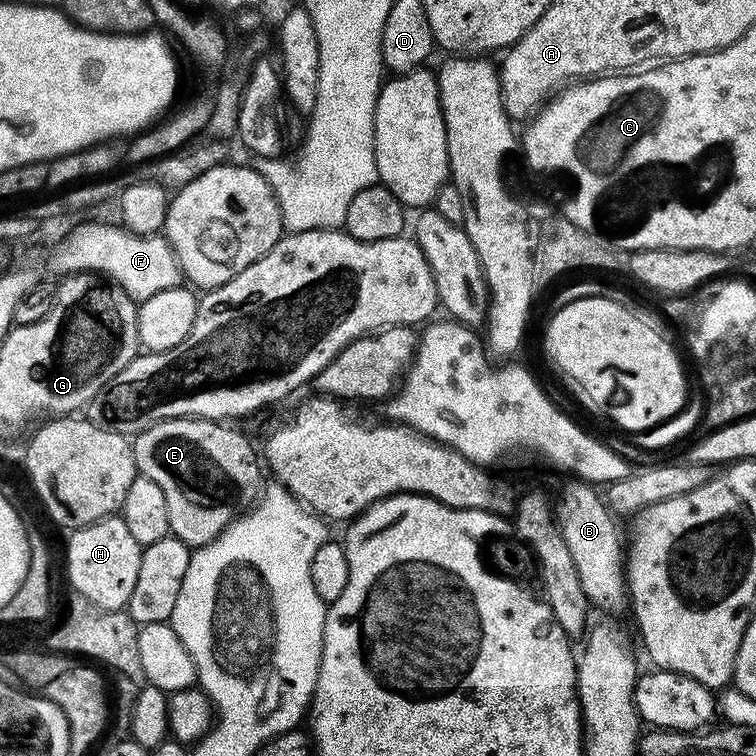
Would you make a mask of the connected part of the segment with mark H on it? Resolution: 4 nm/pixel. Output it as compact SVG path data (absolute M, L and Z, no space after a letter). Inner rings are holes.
M117 514L107 516L98 522L88 524L85 528L75 529L68 540L68 580L72 583L72 592L86 597L99 608L123 609L127 605L130 594L134 594L134 582L138 579L138 562L142 546L134 542L130 529L126 527L124 517Z

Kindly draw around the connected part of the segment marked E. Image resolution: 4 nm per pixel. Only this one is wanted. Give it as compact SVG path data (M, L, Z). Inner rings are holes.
M174 418L137 432L131 441L137 473L162 486L162 494L166 494L169 533L193 550L217 540L224 527L253 507L262 495L262 464L257 449L252 449L236 426L199 418Z

